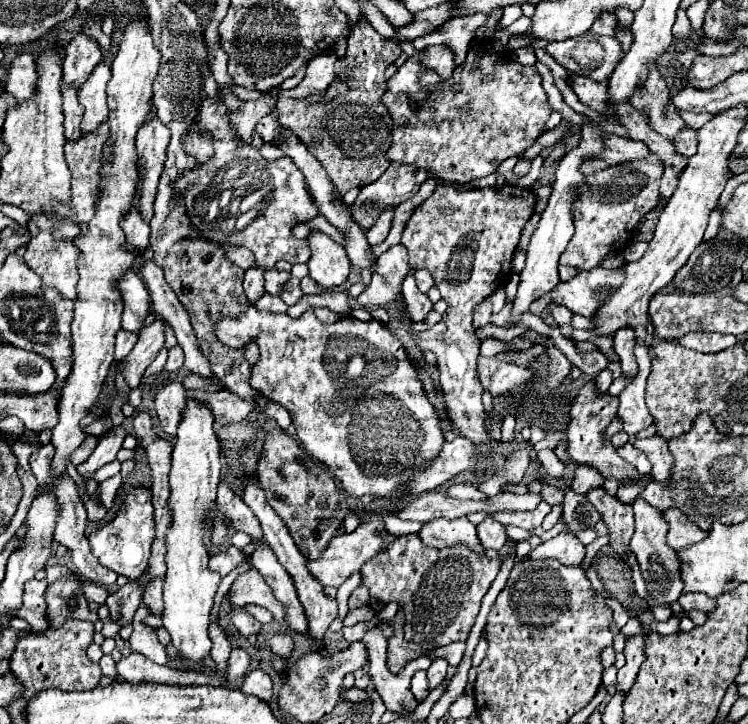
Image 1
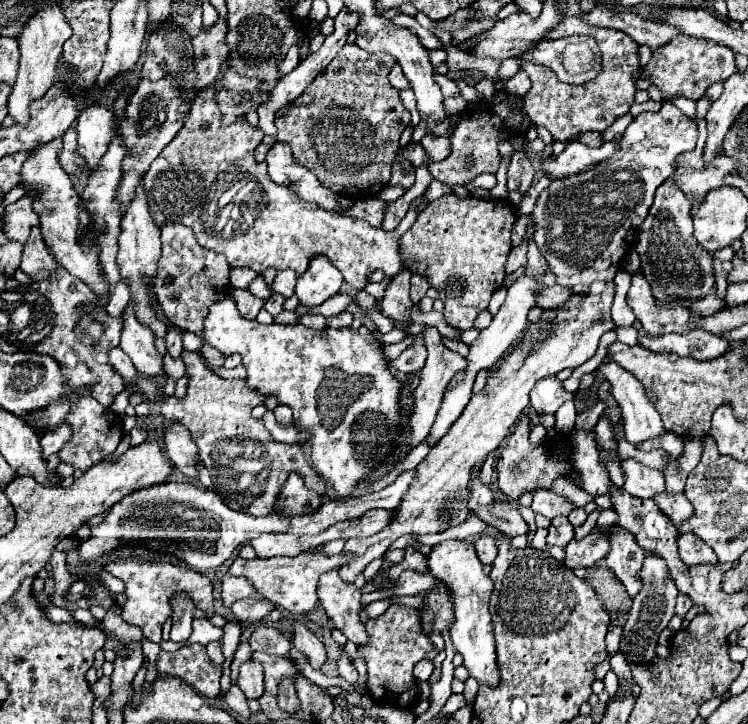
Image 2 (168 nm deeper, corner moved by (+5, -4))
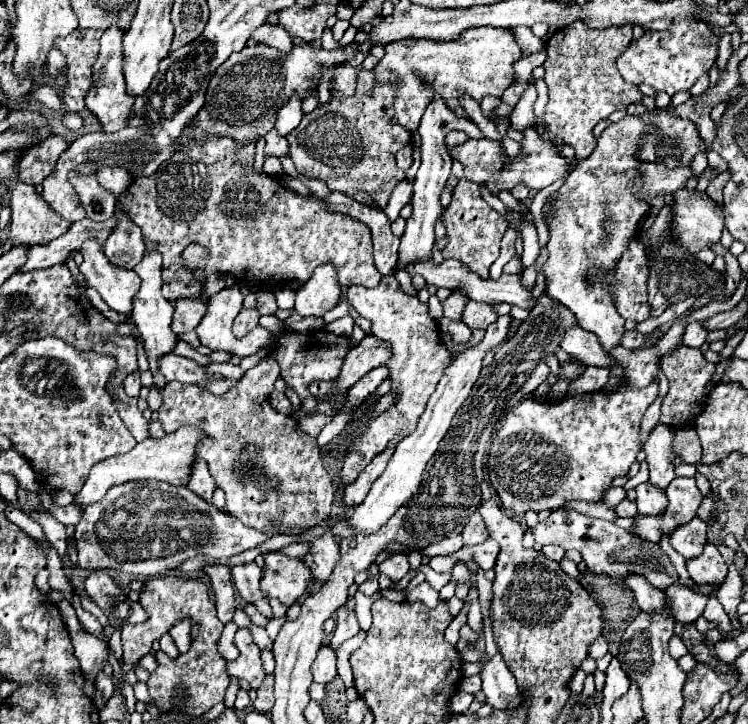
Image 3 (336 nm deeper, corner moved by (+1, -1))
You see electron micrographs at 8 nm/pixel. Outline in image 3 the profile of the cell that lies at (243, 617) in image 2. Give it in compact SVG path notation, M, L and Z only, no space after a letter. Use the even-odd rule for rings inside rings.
M245 563L245 565L235 565L231 567L231 579L235 583L235 589L243 597L245 603L253 603L263 597L259 589L259 579L261 579L261 567L255 563Z

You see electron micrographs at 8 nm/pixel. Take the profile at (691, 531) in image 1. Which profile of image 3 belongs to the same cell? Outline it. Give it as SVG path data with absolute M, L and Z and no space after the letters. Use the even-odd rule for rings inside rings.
M707 543L697 559L687 561L687 571L697 585L711 585L713 589L719 589L729 573L727 563L713 543Z

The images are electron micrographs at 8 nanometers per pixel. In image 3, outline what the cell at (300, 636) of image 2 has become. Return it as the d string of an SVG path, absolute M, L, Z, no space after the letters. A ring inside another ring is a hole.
M321 649L317 659L313 661L311 667L313 673L313 681L315 683L331 683L337 677L337 669L335 669L335 651L331 649Z

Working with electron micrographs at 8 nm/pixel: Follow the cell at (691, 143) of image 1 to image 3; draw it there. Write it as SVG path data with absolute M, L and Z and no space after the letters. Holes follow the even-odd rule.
M627 115L619 123L611 123L597 139L595 151L587 159L580 160L571 171L567 183L559 189L555 215L549 215L549 259L543 267L547 295L563 303L573 313L581 329L595 333L605 351L619 345L621 335L625 333L625 319L617 313L611 295L603 289L601 277L613 273L617 259L637 235L639 219L651 207L635 197L635 193L641 189L641 177L635 171L639 165L635 151L641 135L651 131L653 127L645 125L635 115ZM585 277L595 281L593 289L585 287Z

